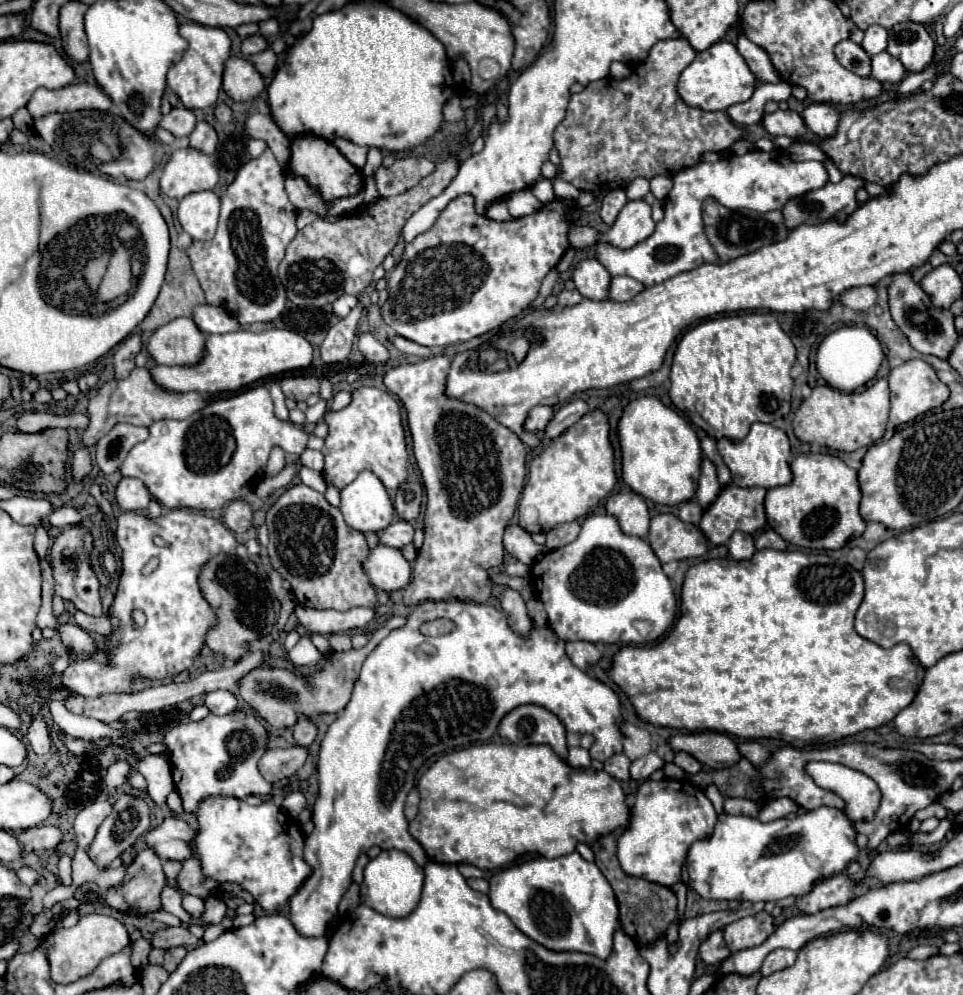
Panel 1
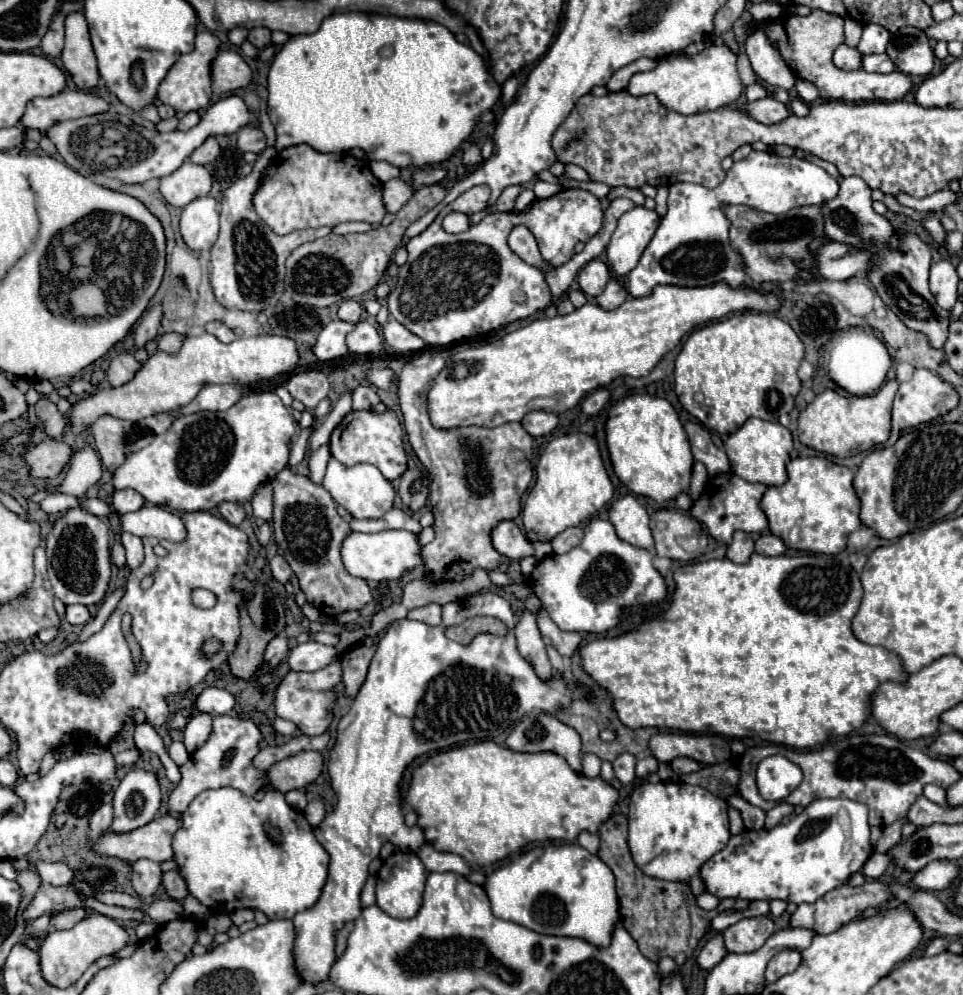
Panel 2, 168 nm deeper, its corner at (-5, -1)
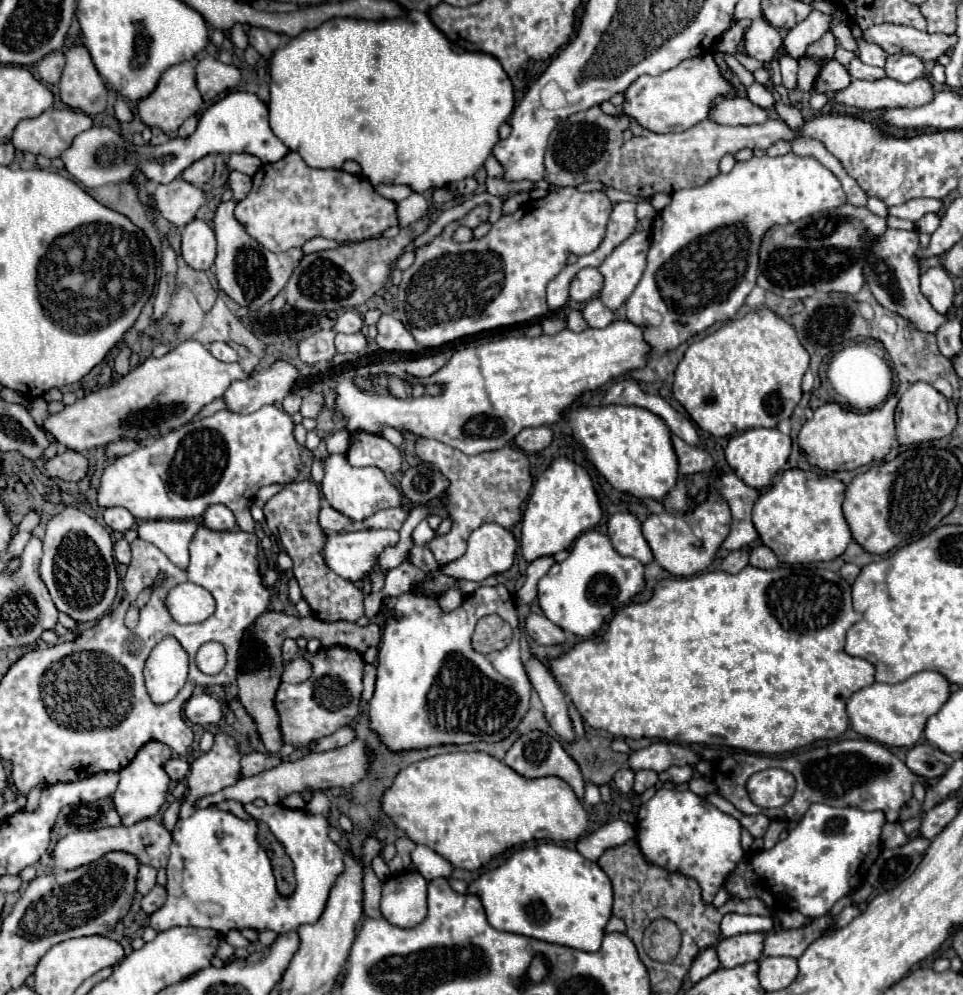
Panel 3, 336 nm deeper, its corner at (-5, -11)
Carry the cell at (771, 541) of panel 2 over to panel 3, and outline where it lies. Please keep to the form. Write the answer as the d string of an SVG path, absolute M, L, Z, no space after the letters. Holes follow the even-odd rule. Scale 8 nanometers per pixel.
M763 544L755 546L751 550L749 558L751 558L751 566L755 566L755 568L777 568L777 564L779 564L775 554L767 546L763 546Z

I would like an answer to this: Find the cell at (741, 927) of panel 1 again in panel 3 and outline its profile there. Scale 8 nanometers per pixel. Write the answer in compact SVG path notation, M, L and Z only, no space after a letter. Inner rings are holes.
M755 932L723 938L715 950L723 968L735 968L747 962L755 962L763 952L763 934Z

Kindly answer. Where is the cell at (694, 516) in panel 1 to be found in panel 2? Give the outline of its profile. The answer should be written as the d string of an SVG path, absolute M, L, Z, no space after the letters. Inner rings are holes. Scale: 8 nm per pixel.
M695 462L695 466L693 466L693 478L691 478L691 488L689 488L689 498L691 498L691 502L695 502L695 500L701 496L707 478L709 478L709 476L707 476L707 470L703 468L703 464Z

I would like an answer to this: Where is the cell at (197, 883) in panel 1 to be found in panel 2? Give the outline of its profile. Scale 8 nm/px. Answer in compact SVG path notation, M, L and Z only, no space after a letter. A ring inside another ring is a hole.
M179 870L165 872L165 874L163 874L163 886L165 886L167 894L169 894L173 900L183 900L183 898L189 894L187 884L185 884L185 880L183 880L183 876L181 876Z

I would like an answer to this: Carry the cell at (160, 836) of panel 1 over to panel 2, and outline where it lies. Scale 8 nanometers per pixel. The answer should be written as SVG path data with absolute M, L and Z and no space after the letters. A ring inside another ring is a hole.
M171 814L155 818L151 824L137 828L135 832L115 834L107 832L101 836L99 844L95 844L101 856L117 856L125 862L137 862L141 858L149 858L155 862L173 860L171 840L179 828L179 820Z

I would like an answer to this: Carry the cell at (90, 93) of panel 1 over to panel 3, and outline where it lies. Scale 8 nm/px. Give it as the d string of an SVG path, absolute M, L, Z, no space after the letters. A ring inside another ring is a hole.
M49 108L47 112L43 112L37 118L31 120L23 120L19 122L19 126L13 132L13 146L17 152L31 152L35 156L45 156L45 158L59 158L73 142L73 138L85 130L89 130L93 126L93 120L85 114L79 114L77 110L65 108L65 110L53 110Z

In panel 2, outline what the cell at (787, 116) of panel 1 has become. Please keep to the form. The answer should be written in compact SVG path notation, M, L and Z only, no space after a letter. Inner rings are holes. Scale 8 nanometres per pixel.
M763 98L763 100L757 100L755 104L745 104L745 110L751 118L755 118L757 122L767 124L767 126L779 124L791 116L789 108L773 98Z

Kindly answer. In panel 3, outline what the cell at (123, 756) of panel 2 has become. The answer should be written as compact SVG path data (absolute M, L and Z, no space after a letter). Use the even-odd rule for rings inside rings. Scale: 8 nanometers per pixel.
M173 758L167 762L167 774L173 782L181 782L189 774L189 762L185 758Z

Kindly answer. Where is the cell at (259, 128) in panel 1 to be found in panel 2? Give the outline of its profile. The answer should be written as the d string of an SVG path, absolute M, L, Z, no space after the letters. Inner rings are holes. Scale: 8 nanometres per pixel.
M243 126L237 136L237 146L243 152L259 154L265 148L265 134L257 126Z

